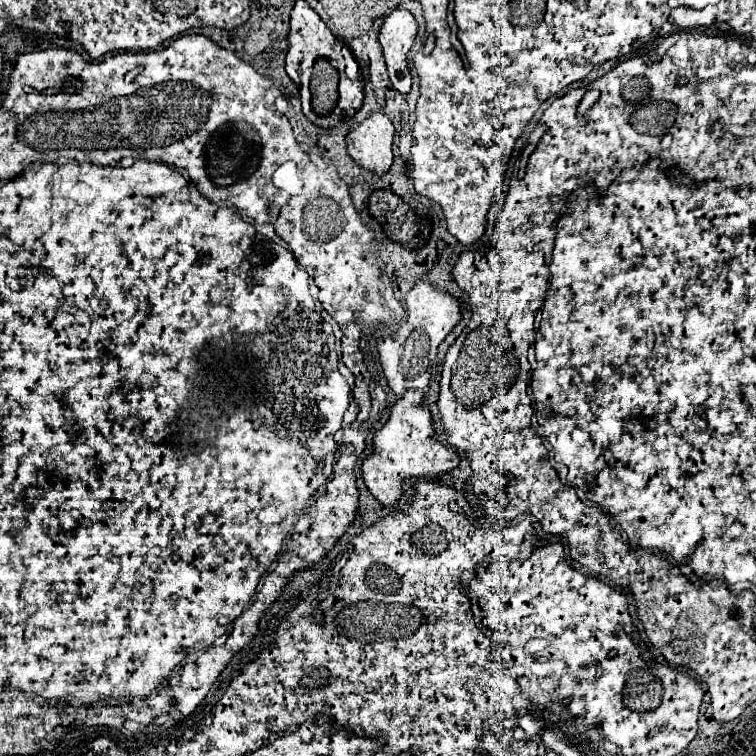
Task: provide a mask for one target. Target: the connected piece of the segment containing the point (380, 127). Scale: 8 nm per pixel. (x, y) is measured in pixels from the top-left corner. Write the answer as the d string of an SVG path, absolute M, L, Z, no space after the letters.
M375 111L347 133L347 151L361 167L383 173L393 163L393 133L391 119Z

